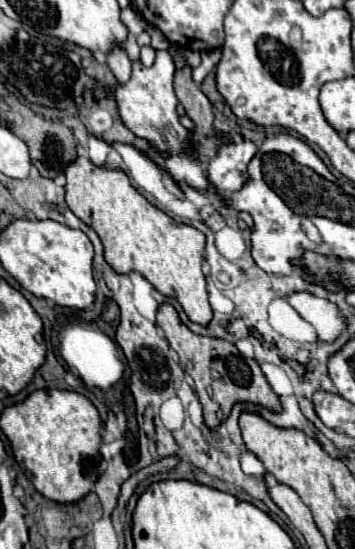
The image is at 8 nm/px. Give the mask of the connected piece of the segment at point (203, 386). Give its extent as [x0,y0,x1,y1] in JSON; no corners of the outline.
[157,304,281,430]

